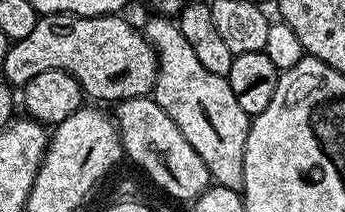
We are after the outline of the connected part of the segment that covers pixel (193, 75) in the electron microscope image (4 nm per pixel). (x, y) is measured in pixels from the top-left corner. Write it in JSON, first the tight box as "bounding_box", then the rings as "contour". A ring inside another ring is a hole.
{"bounding_box":[142,17,250,191],"contour":[[[168,17],[159,18],[142,27],[160,62],[160,75],[156,78],[154,92],[156,103],[167,113],[170,121],[178,125],[194,153],[202,157],[209,176],[217,184],[240,191],[244,186],[244,154],[250,116],[244,112],[242,105],[238,105],[227,78],[210,73],[210,69],[205,69],[202,61],[198,61],[194,49],[190,49],[190,41],[182,37],[179,22]]]}

